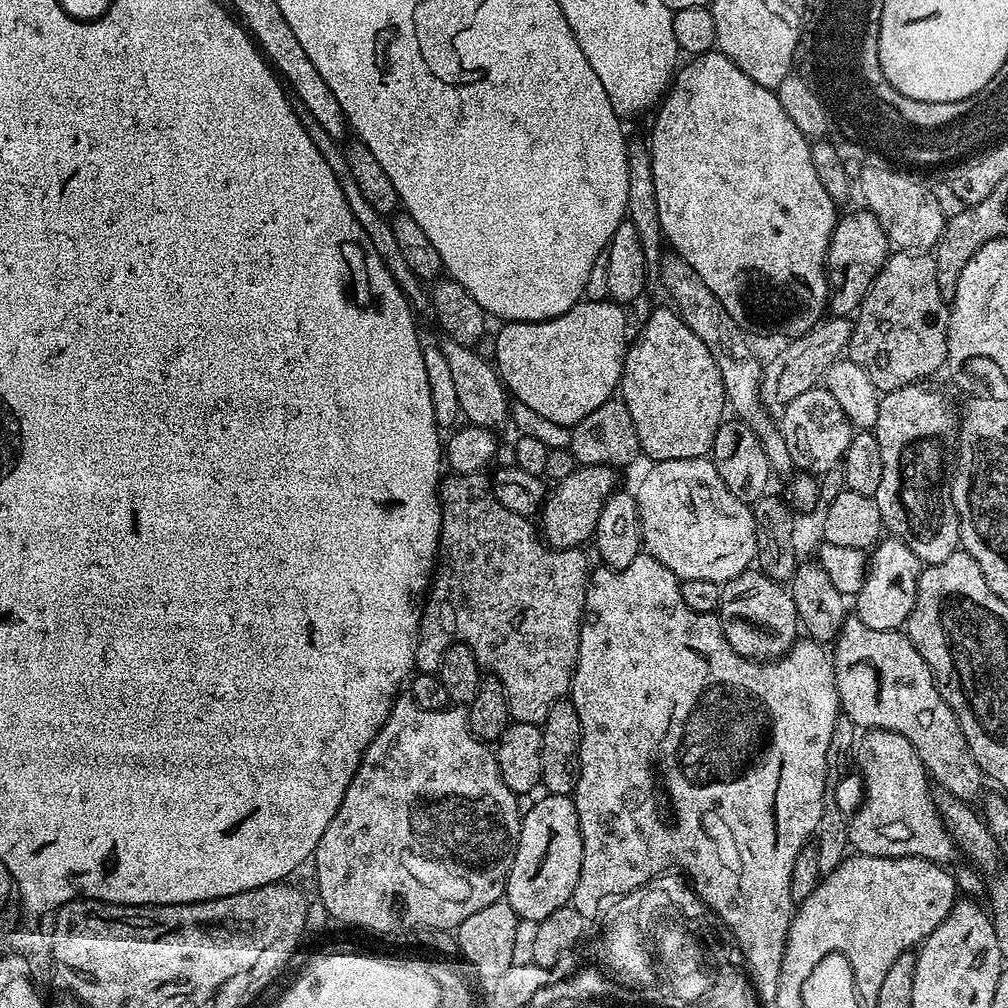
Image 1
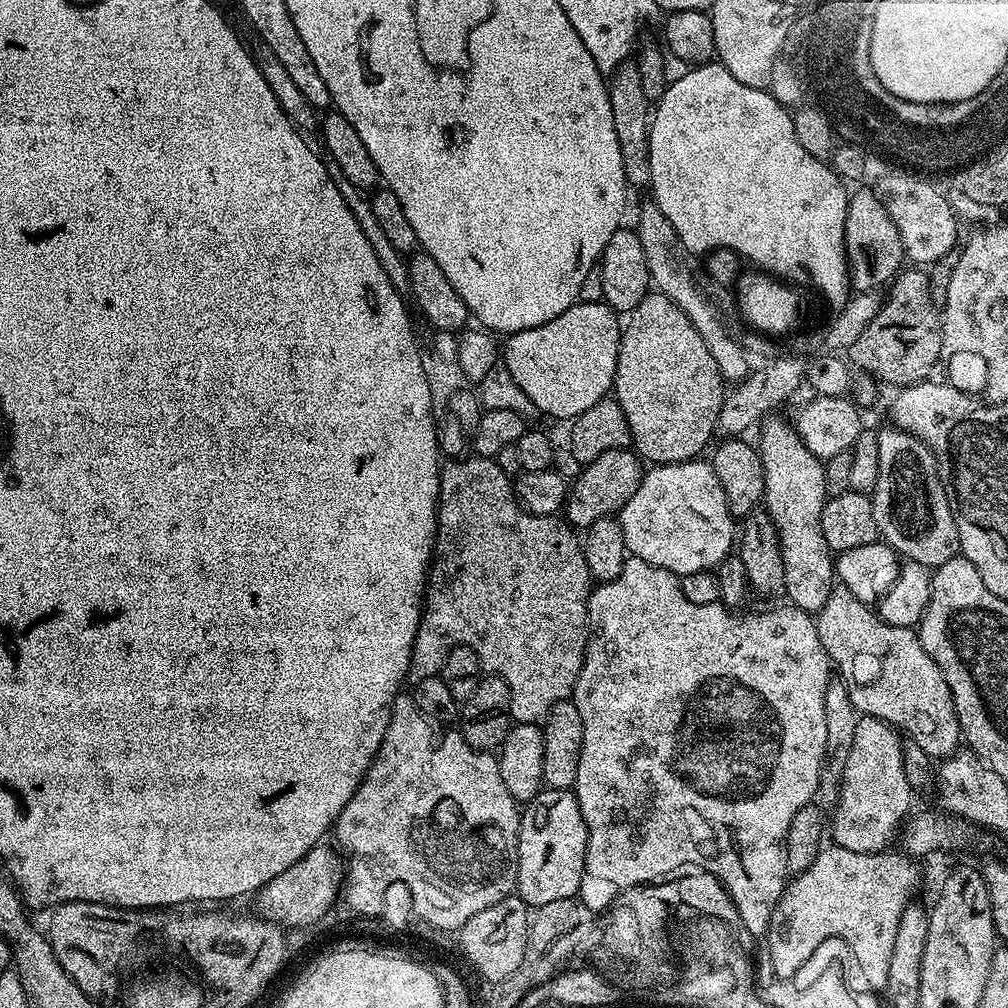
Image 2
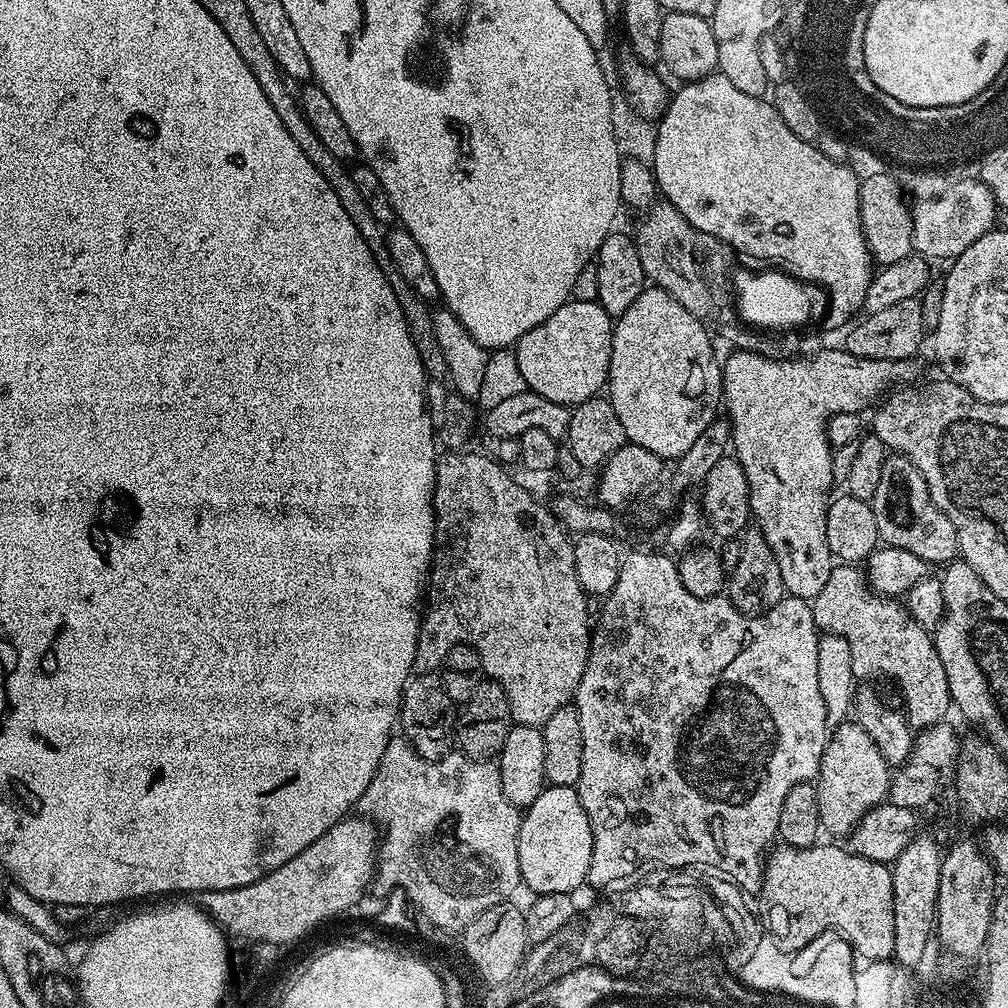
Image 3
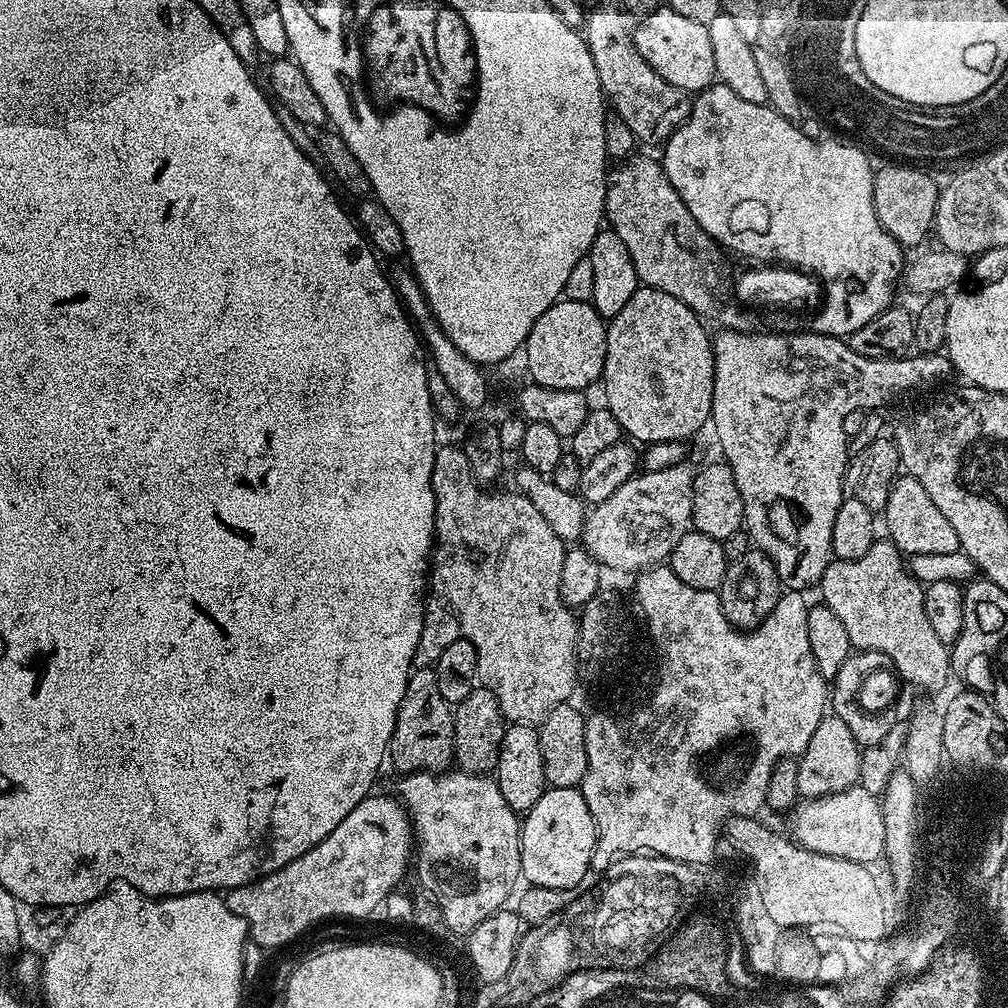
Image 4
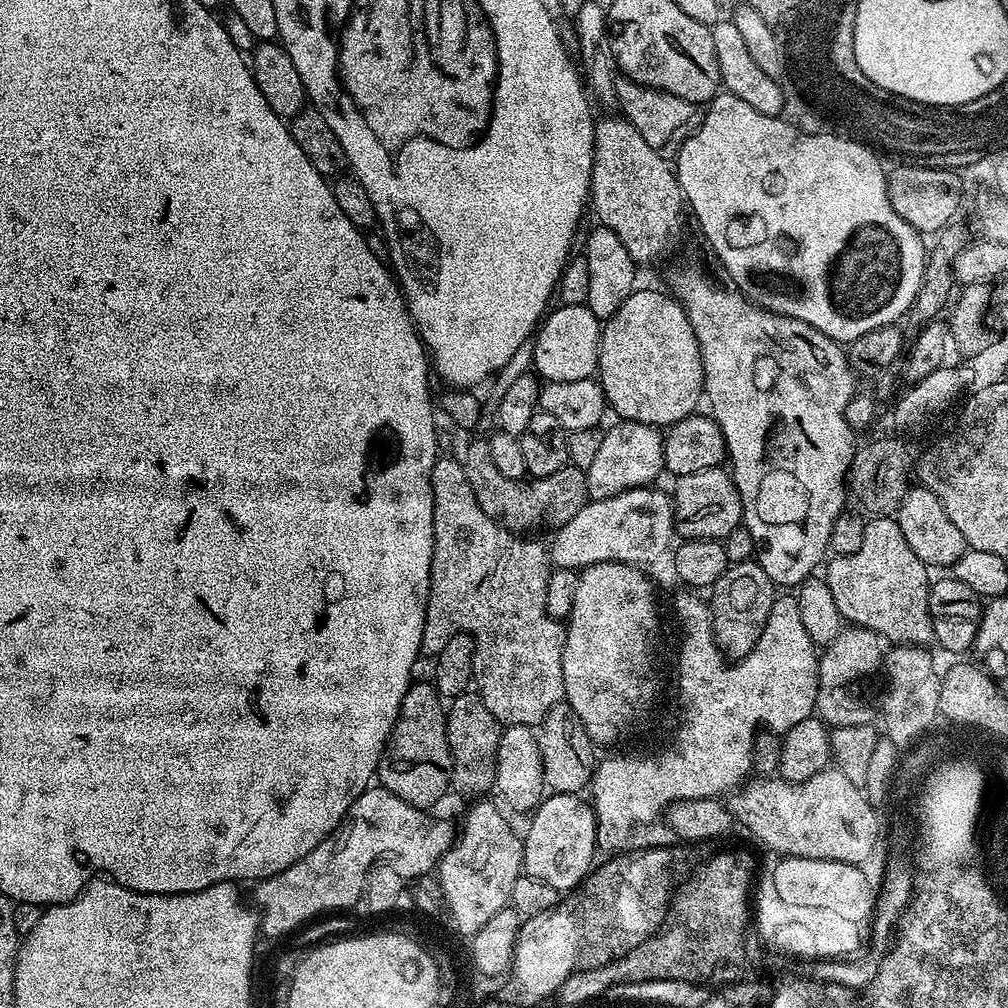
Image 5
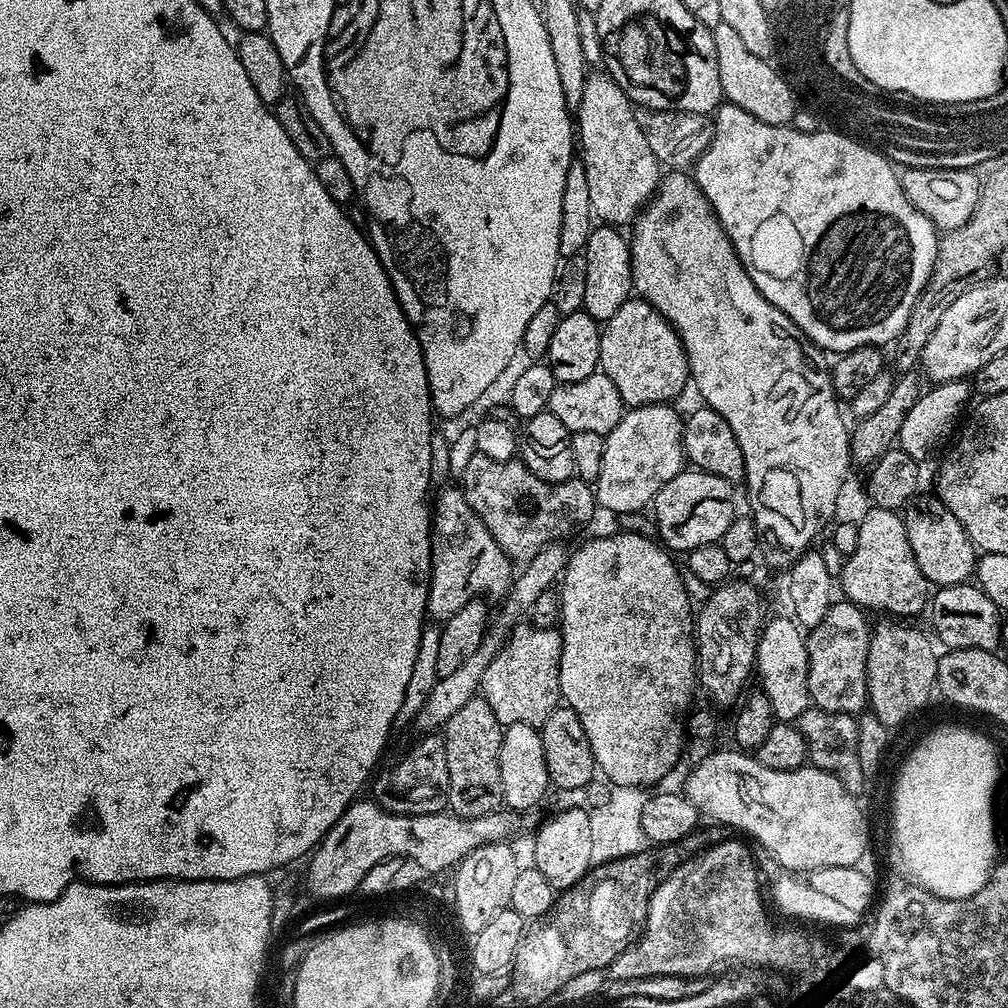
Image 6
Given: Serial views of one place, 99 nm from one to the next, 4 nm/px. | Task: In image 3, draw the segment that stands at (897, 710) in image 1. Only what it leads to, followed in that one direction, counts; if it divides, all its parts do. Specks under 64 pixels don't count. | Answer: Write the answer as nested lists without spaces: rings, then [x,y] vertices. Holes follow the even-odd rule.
[[[840,562],[833,567],[830,578],[826,578],[826,586],[818,590],[810,603],[817,629],[821,633],[840,635],[849,643],[853,674],[856,678],[862,681],[872,680],[875,676],[885,676],[900,687],[900,692],[904,695],[902,708],[913,729],[929,729],[948,716],[952,696],[948,692],[946,670],[942,670],[942,658],[938,658],[936,641],[930,635],[929,629],[923,628],[899,599],[873,592],[868,586],[865,573],[859,567]]]

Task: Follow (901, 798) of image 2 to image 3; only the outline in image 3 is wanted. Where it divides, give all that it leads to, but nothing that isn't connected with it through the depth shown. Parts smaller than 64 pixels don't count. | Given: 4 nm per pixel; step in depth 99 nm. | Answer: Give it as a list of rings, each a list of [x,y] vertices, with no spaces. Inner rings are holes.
[[[845,722],[836,726],[828,737],[820,763],[820,775],[814,781],[821,829],[829,832],[832,838],[851,836],[870,809],[889,799],[892,775],[882,750],[874,746],[874,738],[870,738],[860,724]]]

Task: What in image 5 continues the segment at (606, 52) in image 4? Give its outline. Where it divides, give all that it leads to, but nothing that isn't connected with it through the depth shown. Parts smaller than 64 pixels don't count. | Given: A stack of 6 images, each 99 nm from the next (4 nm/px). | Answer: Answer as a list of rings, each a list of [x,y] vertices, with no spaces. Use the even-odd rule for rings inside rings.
[[[620,78],[616,81],[617,105],[623,119],[628,120],[642,134],[642,138],[659,156],[675,157],[676,153],[695,134],[700,125],[702,115],[701,105],[690,102],[686,98],[678,98],[669,92],[659,92],[656,88],[648,88],[645,84],[635,84],[633,80]]]

